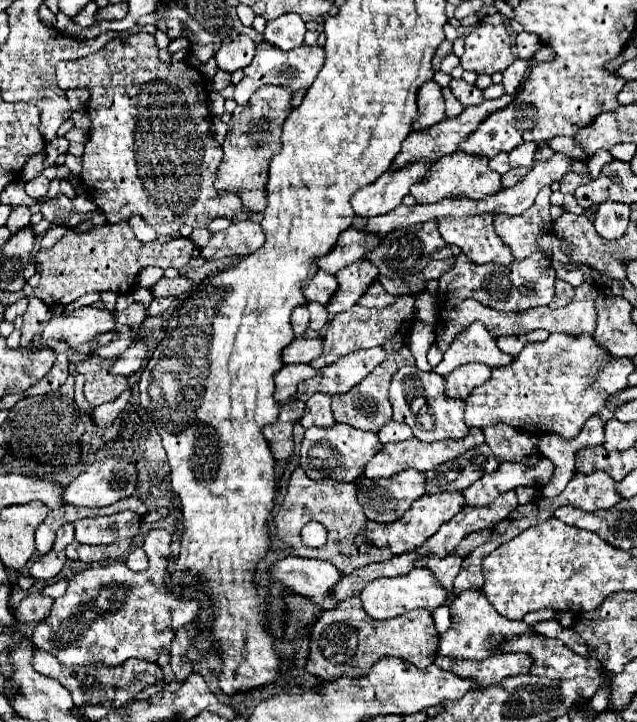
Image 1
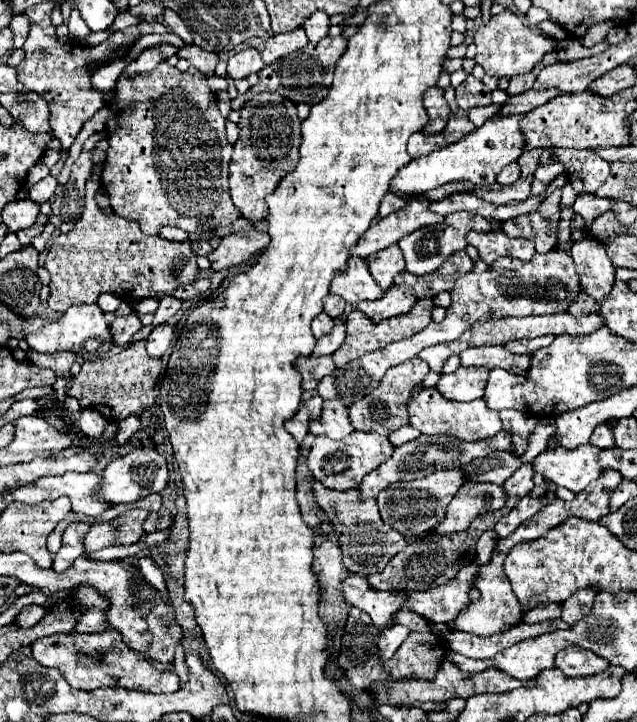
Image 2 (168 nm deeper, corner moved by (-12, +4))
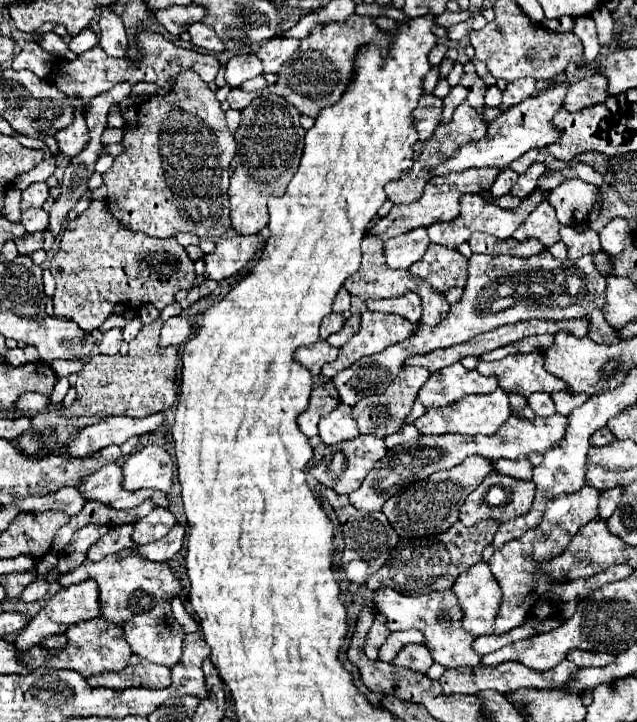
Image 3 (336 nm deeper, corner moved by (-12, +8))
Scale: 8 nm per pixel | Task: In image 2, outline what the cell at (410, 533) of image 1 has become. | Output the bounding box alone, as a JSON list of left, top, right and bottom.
[430,482,506,536]

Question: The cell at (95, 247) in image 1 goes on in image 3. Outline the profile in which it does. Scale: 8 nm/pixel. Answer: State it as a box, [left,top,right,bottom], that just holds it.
[50,202,194,330]

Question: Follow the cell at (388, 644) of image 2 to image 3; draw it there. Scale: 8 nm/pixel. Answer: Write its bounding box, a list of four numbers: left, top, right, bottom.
[366,612,390,660]

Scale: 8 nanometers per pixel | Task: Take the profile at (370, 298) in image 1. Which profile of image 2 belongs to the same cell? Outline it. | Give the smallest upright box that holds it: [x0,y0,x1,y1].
[358,286,416,320]

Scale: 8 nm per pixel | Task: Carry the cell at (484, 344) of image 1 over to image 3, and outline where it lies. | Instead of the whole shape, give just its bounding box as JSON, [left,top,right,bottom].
[478,354,568,398]

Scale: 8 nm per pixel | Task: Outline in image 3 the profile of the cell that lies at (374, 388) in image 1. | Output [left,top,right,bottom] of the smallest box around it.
[352,368,430,438]

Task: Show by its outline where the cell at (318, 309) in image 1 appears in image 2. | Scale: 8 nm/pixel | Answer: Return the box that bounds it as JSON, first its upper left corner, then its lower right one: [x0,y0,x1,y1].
[324,294,346,320]

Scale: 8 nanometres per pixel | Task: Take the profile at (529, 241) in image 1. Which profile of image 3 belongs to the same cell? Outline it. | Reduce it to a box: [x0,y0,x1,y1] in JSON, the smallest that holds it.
[514,200,560,248]

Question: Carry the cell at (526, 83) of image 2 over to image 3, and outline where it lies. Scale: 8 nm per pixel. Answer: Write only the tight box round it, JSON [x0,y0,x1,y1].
[500,78,536,112]

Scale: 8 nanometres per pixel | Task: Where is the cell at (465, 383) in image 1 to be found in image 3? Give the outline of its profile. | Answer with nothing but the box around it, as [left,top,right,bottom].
[418,362,498,408]

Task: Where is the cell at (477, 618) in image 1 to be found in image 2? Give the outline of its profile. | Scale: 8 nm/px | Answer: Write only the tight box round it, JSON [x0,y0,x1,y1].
[556,644,610,678]

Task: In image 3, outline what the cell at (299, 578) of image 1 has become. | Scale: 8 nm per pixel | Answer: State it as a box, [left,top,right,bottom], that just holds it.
[374,588,480,668]

